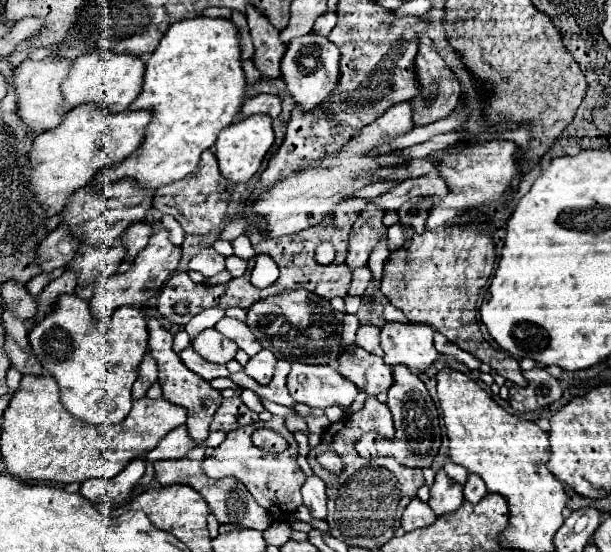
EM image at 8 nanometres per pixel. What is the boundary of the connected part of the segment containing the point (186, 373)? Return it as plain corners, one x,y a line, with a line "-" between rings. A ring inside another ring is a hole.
140,308
144,314
146,314
146,322
148,322
148,348
150,348
150,354
154,356
154,360
158,362
158,380
162,384
162,390
164,390
164,398
174,402
174,404
180,404
180,406
186,406
188,408
188,432
190,432
190,438
200,444
208,438
208,426
218,410
218,406
222,404
222,392
212,388
210,382
206,382
204,378
198,378
188,366
184,366
184,362
180,360
180,356
172,350
172,332
162,328
158,318
154,316
148,316
150,314
150,308

